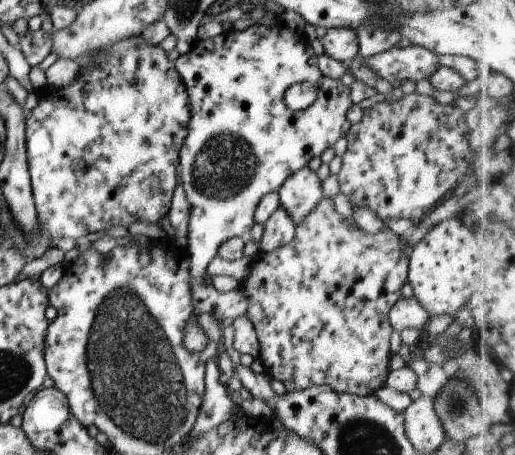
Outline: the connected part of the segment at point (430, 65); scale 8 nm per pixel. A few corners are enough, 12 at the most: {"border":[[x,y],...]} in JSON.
{"border":[[393,46],[365,58],[389,84],[420,81],[439,67],[422,46]]}

